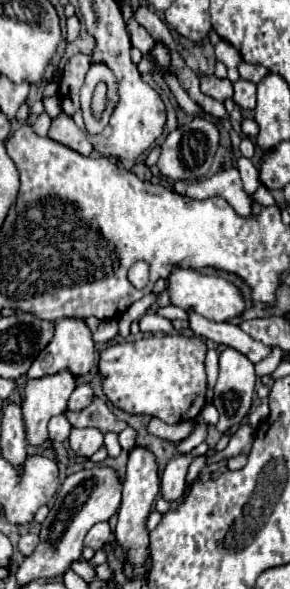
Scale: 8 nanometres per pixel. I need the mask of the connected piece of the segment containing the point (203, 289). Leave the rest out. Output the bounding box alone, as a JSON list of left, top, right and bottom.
[168,269,246,321]

